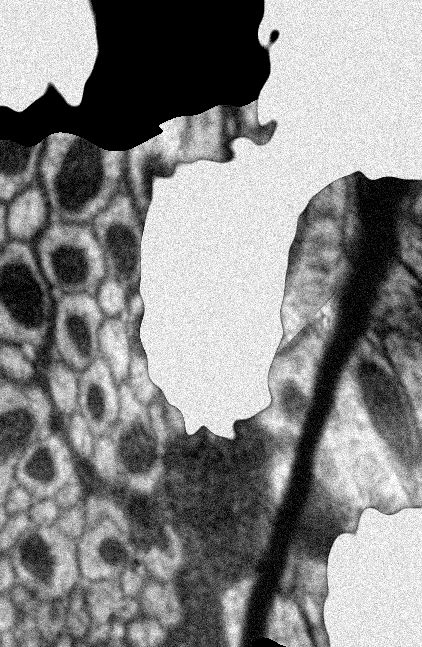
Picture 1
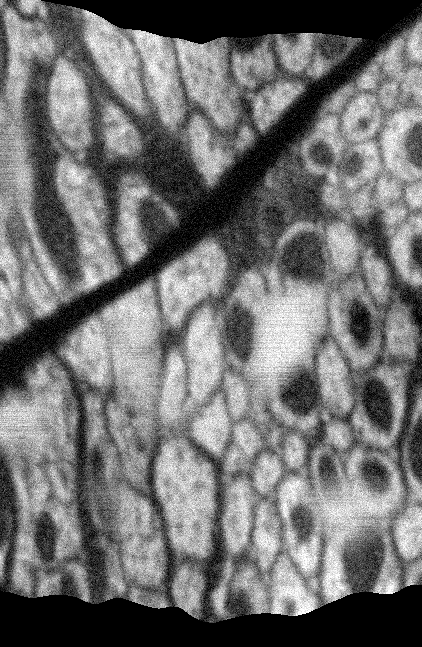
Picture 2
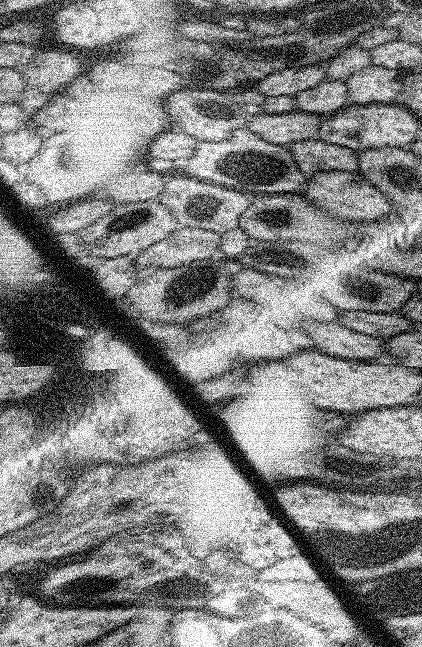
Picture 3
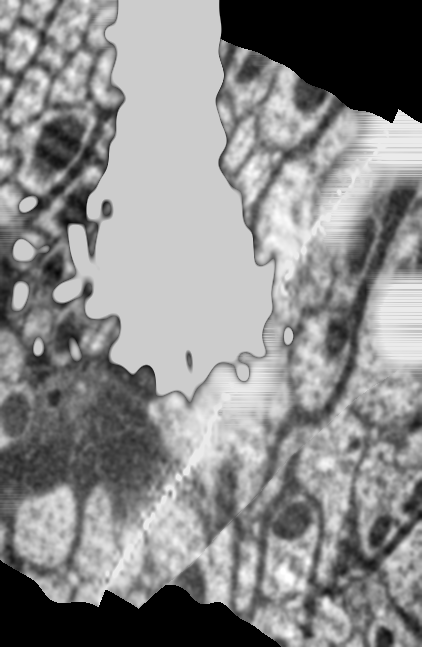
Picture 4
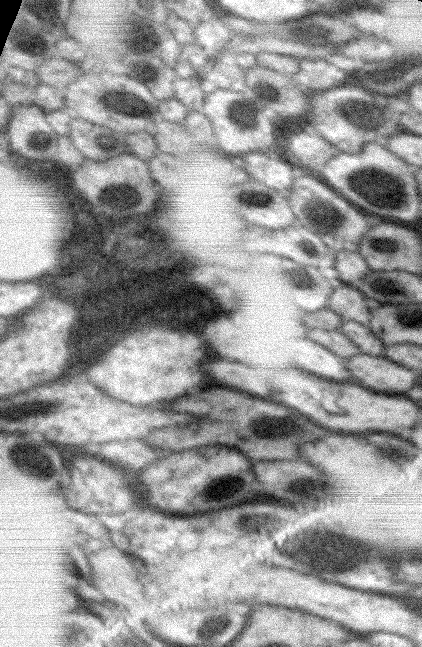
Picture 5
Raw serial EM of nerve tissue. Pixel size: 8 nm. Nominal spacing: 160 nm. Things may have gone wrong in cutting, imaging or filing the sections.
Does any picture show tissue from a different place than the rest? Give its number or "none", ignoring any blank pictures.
none

